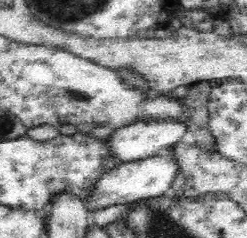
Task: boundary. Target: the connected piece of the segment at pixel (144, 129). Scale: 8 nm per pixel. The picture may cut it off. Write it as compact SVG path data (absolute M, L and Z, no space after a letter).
M151 117L116 129L110 139L110 149L121 162L136 161L163 154L179 144L189 130L187 118Z

